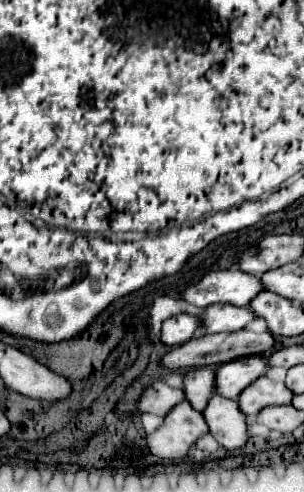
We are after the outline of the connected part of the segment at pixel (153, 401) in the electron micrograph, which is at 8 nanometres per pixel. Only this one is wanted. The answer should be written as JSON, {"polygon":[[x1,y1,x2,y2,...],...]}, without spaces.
{"polygon":[[153,381,151,387,143,393,139,401,139,409,143,413,155,413,155,415,167,415,175,405,179,405,185,399,183,389,173,389,163,381]]}

